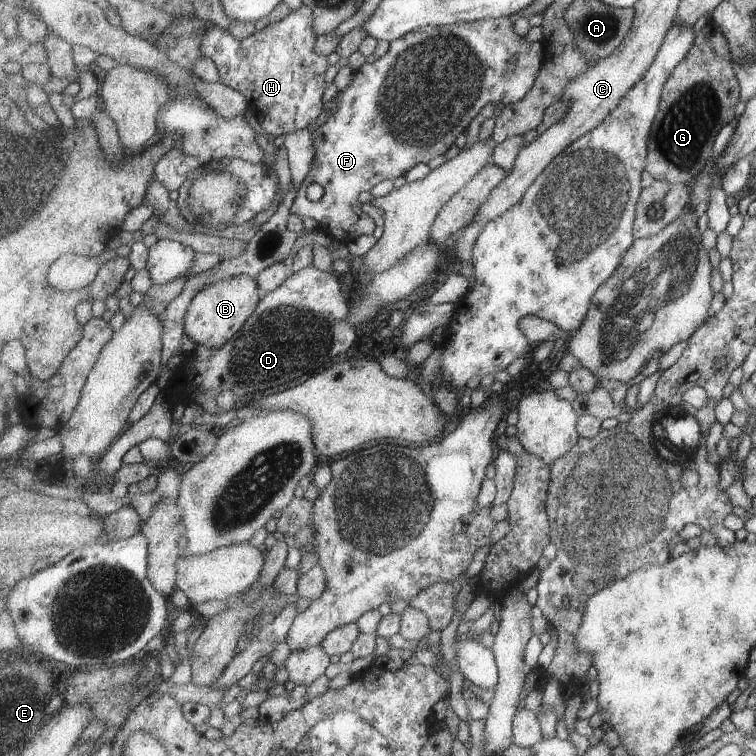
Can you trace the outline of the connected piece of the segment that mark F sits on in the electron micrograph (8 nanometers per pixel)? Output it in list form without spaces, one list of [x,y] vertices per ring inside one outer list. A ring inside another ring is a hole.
[[[493,18],[493,20],[480,20],[470,23],[459,23],[454,25],[434,27],[430,25],[422,30],[410,32],[402,36],[397,41],[389,44],[388,51],[374,63],[364,63],[356,72],[352,82],[342,91],[337,92],[336,108],[331,112],[329,119],[326,120],[321,126],[312,132],[314,138],[315,158],[313,159],[313,170],[307,174],[297,191],[297,198],[291,207],[292,214],[303,216],[303,218],[313,218],[317,222],[316,231],[322,232],[325,236],[330,236],[337,242],[347,244],[353,242],[356,238],[363,235],[372,235],[375,232],[375,220],[368,216],[361,210],[361,200],[359,194],[363,191],[373,190],[373,186],[377,186],[384,180],[394,180],[399,176],[411,170],[414,166],[421,163],[431,162],[434,158],[441,156],[456,144],[456,140],[463,134],[475,117],[487,106],[487,104],[502,103],[505,106],[508,104],[517,104],[531,92],[531,88],[535,86],[537,77],[543,68],[545,62],[545,48],[544,43],[529,42],[526,37],[519,36],[516,31],[516,23],[507,18]],[[313,183],[319,184],[324,189],[324,194],[319,201],[311,201],[307,198],[307,187]]]

